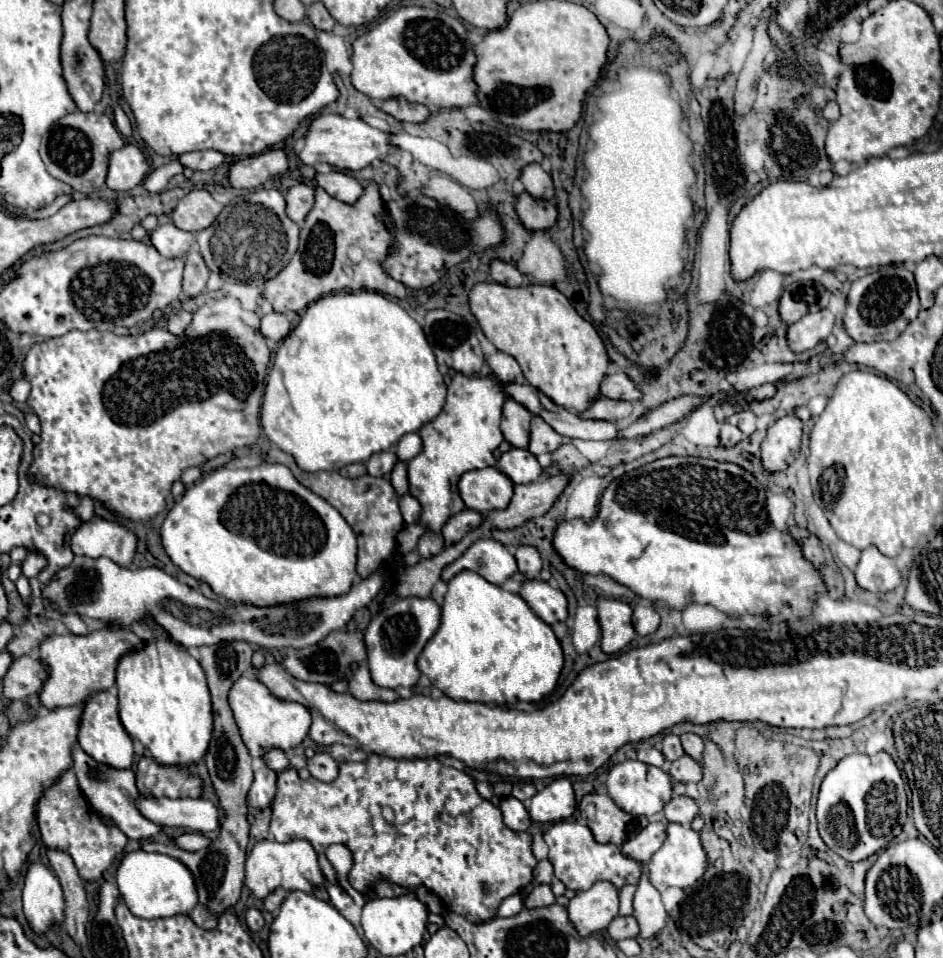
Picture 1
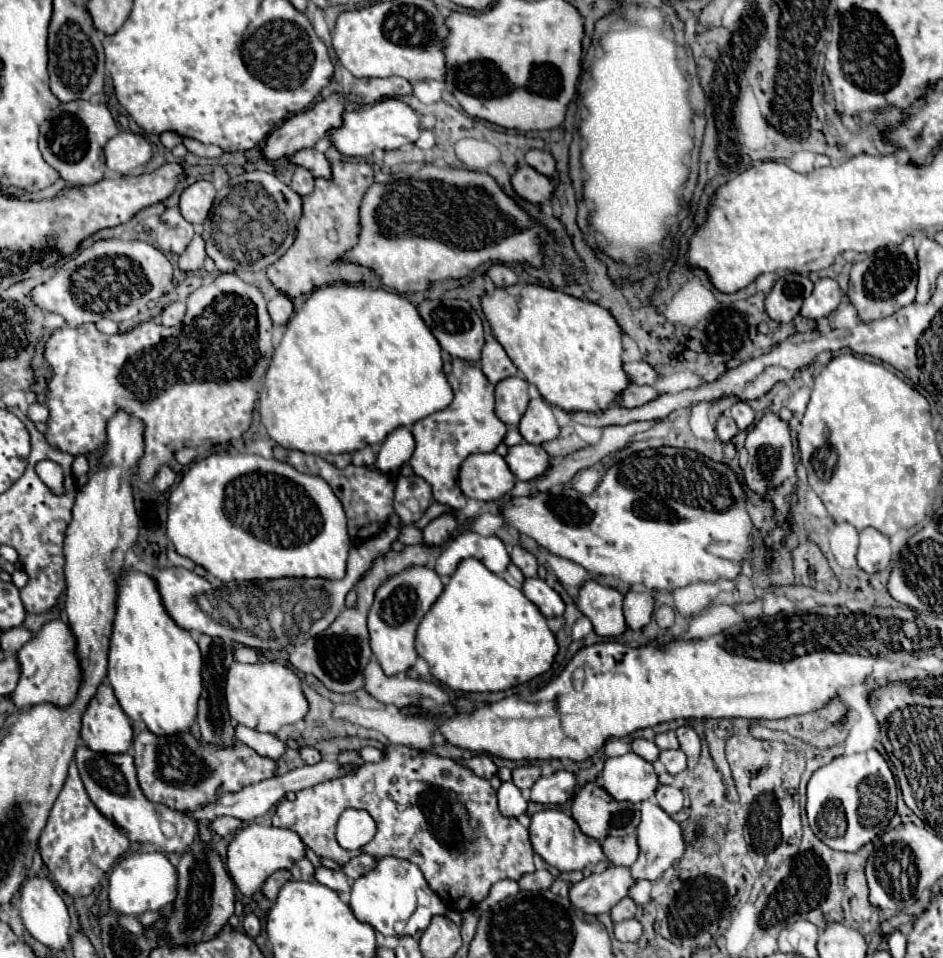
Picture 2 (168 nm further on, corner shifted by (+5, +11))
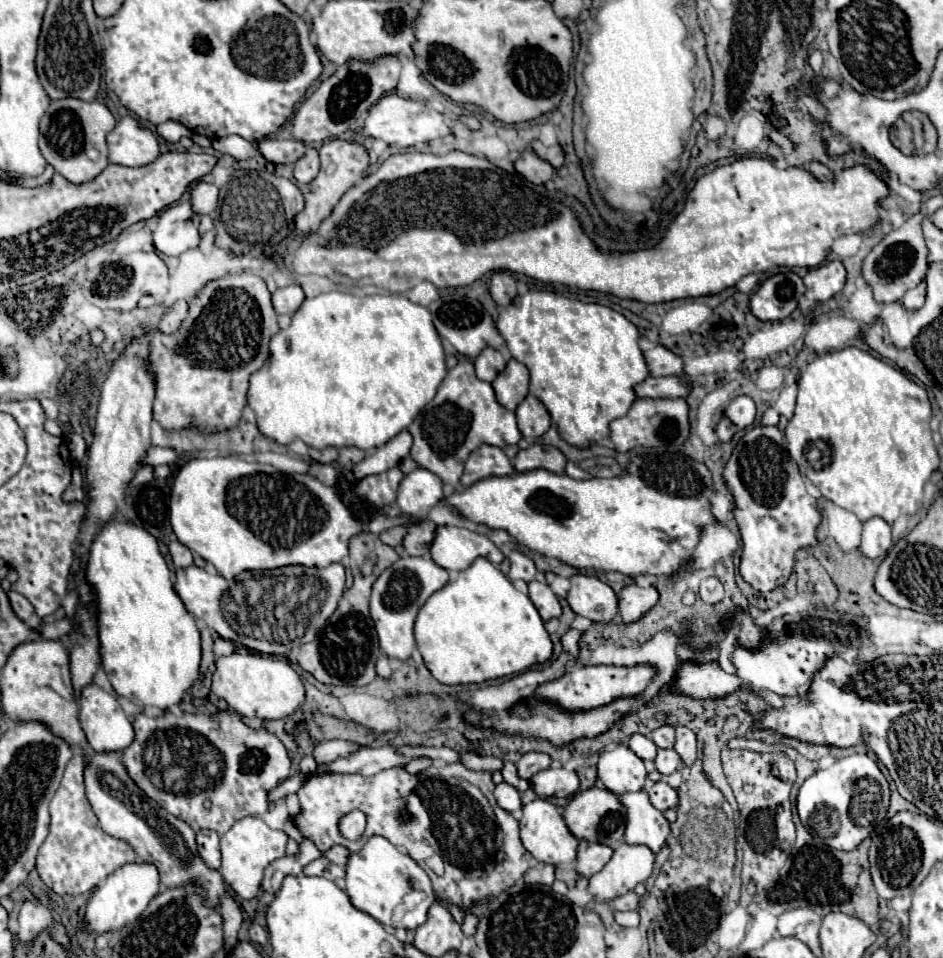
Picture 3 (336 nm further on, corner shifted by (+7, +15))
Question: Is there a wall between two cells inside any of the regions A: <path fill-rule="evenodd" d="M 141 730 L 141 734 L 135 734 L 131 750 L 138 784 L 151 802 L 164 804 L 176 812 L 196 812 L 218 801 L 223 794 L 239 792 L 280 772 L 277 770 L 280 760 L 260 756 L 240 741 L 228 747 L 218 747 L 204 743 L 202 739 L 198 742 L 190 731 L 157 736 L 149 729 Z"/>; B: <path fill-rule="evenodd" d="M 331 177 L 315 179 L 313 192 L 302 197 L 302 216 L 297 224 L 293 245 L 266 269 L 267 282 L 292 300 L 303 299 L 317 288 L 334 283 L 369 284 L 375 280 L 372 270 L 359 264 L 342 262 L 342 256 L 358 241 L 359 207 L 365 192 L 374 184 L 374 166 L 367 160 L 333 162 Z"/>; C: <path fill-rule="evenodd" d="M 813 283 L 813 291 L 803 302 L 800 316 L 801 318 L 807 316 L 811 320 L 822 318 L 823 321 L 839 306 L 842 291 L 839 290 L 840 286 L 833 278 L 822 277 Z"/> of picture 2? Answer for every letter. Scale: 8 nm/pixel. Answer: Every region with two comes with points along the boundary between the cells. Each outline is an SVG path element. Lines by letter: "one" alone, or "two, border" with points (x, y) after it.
A: one
B: one
C: one

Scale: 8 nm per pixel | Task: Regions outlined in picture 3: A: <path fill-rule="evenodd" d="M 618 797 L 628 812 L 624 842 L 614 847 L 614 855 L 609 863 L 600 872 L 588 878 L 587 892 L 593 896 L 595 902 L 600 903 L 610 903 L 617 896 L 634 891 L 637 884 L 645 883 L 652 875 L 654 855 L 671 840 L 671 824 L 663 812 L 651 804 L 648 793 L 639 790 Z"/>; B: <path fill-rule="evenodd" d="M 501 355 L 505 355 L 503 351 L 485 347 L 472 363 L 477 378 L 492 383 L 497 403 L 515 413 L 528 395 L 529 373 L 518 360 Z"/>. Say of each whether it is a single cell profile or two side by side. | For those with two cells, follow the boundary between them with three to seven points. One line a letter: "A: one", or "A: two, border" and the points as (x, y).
A: two, border (624, 842), (645, 845), (653, 855)
B: two, border (508, 358), (503, 370), (492, 383)

